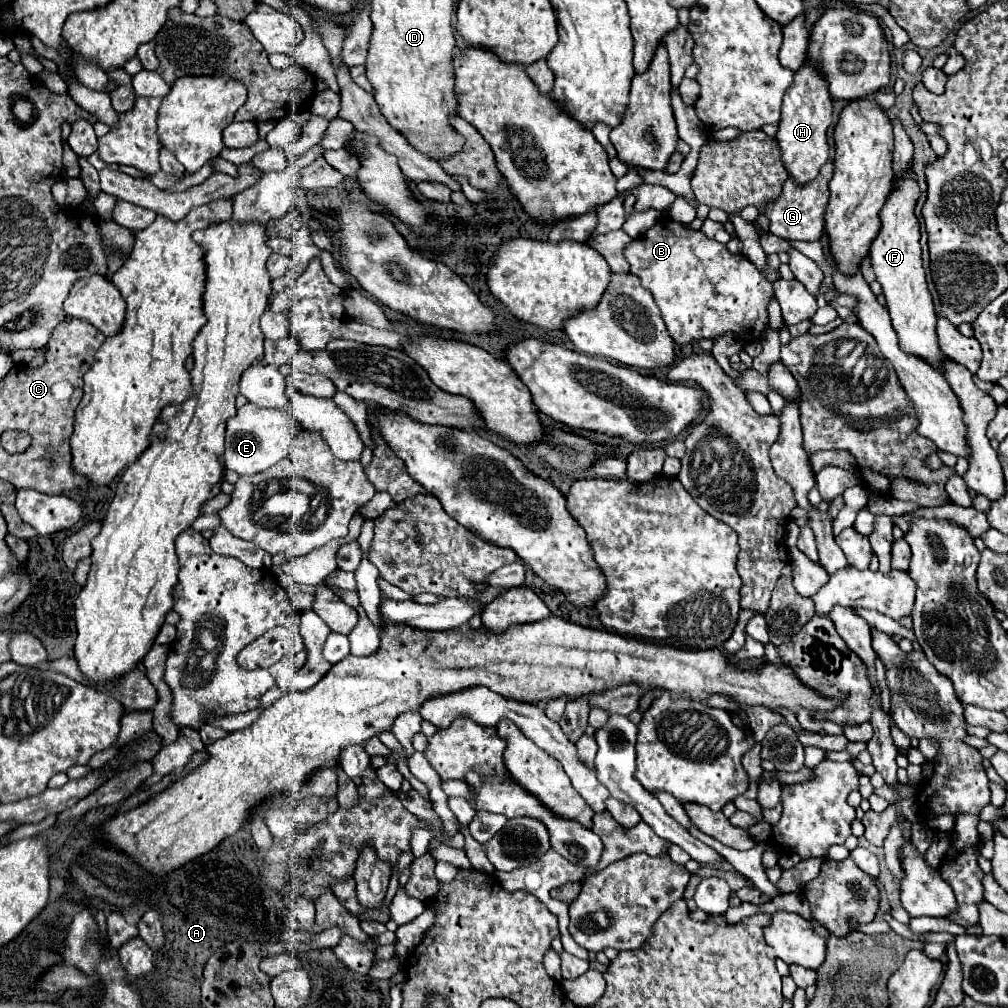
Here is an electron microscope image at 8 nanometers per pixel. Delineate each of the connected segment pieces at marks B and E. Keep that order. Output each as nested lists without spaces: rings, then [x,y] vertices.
[[[661,218],[653,228],[649,228],[649,232],[645,232],[645,236],[639,236],[631,240],[629,246],[625,246],[625,260],[629,262],[631,272],[639,276],[641,286],[653,294],[665,326],[677,344],[691,344],[701,338],[717,340],[725,334],[731,334],[743,342],[761,340],[761,334],[767,328],[767,306],[775,294],[773,286],[743,254],[731,254],[727,246],[709,240],[701,230],[691,230],[687,224]]]
[[[245,404],[237,410],[233,418],[225,422],[225,452],[223,452],[225,468],[235,470],[241,476],[263,472],[287,456],[289,442],[295,436],[297,436],[297,428],[287,412]]]

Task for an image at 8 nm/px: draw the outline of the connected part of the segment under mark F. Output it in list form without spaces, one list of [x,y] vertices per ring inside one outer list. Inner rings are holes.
[[[907,172],[897,180],[897,186],[889,194],[885,206],[881,208],[881,232],[871,244],[871,266],[877,274],[877,282],[883,288],[883,296],[887,300],[887,310],[891,316],[891,324],[897,332],[899,344],[903,352],[921,356],[921,360],[929,360],[941,372],[941,360],[947,356],[941,352],[937,334],[935,334],[935,306],[931,292],[927,288],[925,270],[921,264],[921,244],[919,244],[919,222],[915,218],[915,202],[919,198],[919,186],[915,182],[915,174]]]

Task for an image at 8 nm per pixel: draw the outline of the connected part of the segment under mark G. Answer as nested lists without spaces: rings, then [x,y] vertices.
[[[827,160],[821,166],[819,176],[809,184],[797,184],[791,178],[787,178],[787,182],[783,184],[781,196],[777,200],[771,200],[763,212],[769,218],[769,232],[787,240],[805,240],[805,242],[819,240],[823,234],[823,214],[829,200],[827,184],[831,176],[833,176],[833,166],[831,166],[831,160]]]

